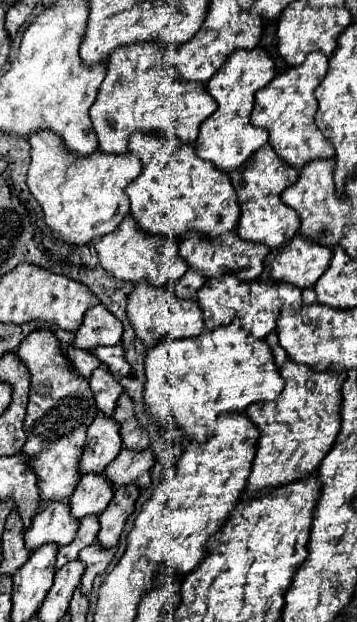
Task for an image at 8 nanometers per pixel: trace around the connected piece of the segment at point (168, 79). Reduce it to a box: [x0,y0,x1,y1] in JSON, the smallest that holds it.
[91,46,217,154]

